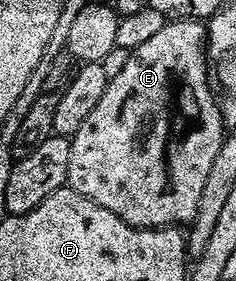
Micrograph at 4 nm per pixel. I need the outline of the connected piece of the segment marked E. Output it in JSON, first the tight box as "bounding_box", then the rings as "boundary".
{"bounding_box":[67,17,206,227],"boundary":[[[176,17],[171,21],[165,22],[162,29],[150,38],[150,41],[145,41],[142,45],[138,45],[130,51],[126,65],[122,65],[122,73],[118,73],[118,77],[114,77],[108,81],[106,93],[102,93],[102,101],[98,101],[98,105],[94,105],[94,110],[90,112],[90,117],[86,117],[86,121],[82,121],[82,125],[78,125],[78,129],[70,136],[70,169],[68,170],[67,186],[73,187],[78,193],[82,193],[86,197],[90,197],[90,201],[94,201],[98,205],[102,205],[102,209],[110,209],[110,213],[114,213],[118,217],[122,217],[122,221],[126,221],[131,227],[171,227],[173,225],[188,225],[192,219],[188,216],[190,209],[172,209],[172,213],[160,213],[160,207],[164,205],[158,199],[160,187],[162,187],[162,155],[168,153],[168,145],[164,145],[164,137],[166,137],[166,115],[176,115],[176,111],[182,111],[182,77],[184,75],[194,75],[196,71],[202,73],[202,60],[206,58],[206,27],[201,20],[195,17]]]}

